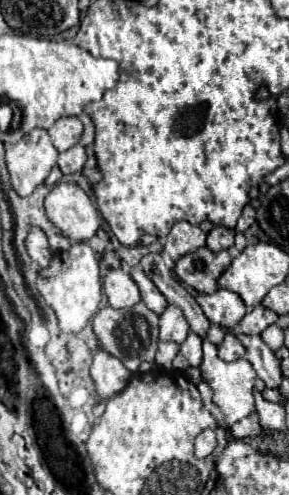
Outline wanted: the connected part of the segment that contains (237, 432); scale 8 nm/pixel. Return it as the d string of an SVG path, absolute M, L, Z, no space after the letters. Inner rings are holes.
M253 413L253 417L247 417L245 421L239 421L237 425L231 427L231 433L235 437L255 437L261 433L261 425L257 419L257 413Z

